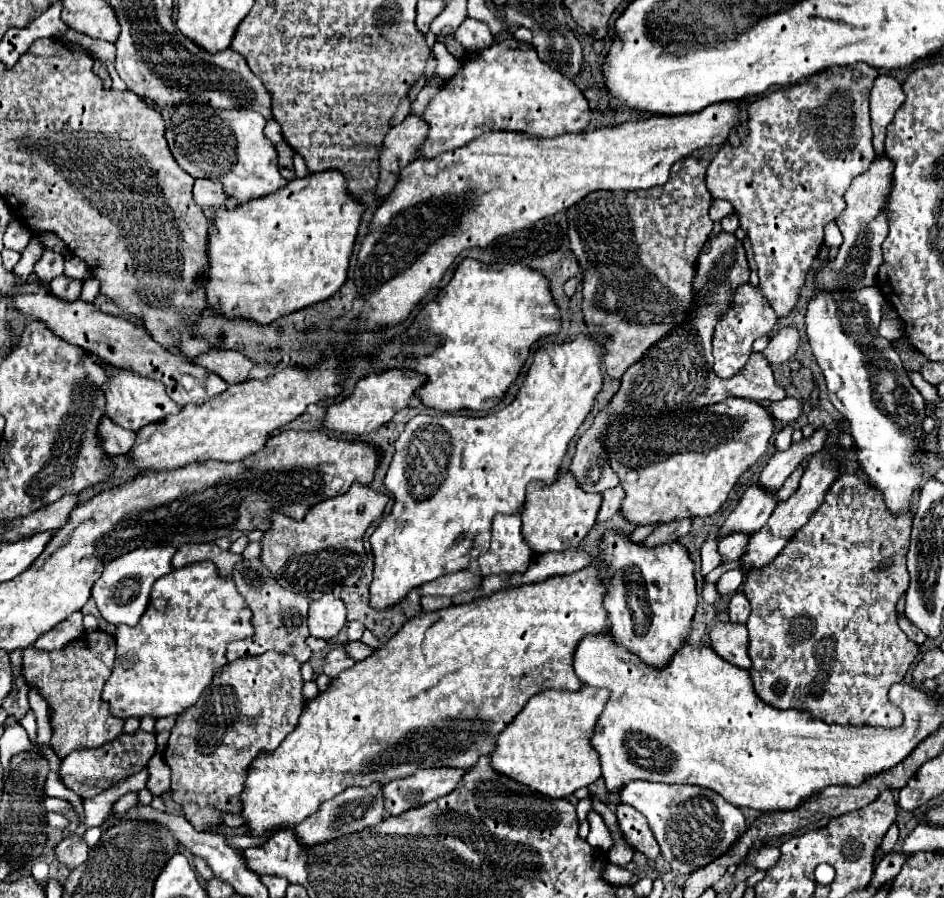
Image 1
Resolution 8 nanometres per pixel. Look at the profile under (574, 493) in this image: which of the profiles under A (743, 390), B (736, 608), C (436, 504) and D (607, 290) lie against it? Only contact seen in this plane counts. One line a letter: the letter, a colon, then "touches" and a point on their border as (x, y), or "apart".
A: touches (581, 484)
B: apart
C: touches (533, 480)
D: apart

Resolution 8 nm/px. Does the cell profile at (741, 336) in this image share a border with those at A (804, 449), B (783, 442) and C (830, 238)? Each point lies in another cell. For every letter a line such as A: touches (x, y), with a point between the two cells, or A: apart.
A: apart
B: apart
C: apart

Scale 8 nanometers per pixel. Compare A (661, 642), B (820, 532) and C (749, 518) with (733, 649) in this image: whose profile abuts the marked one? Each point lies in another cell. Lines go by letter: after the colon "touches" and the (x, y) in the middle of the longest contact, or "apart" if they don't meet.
A: apart
B: touches (747, 646)
C: apart

